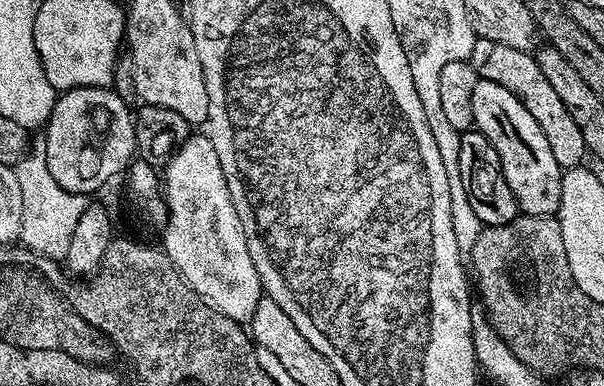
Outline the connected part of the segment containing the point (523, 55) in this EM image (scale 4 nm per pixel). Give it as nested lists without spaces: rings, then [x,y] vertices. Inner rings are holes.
[[[477,37],[469,56],[472,70],[476,70],[478,79],[496,82],[496,86],[504,86],[508,94],[516,94],[516,98],[536,118],[540,130],[544,130],[544,138],[548,138],[548,146],[552,146],[552,154],[562,169],[577,168],[587,159],[588,153],[584,134],[580,134],[580,126],[576,126],[568,106],[560,102],[560,94],[552,90],[548,78],[540,71],[540,66],[530,52],[516,50],[513,46],[503,46],[500,42],[492,42],[492,38]]]

